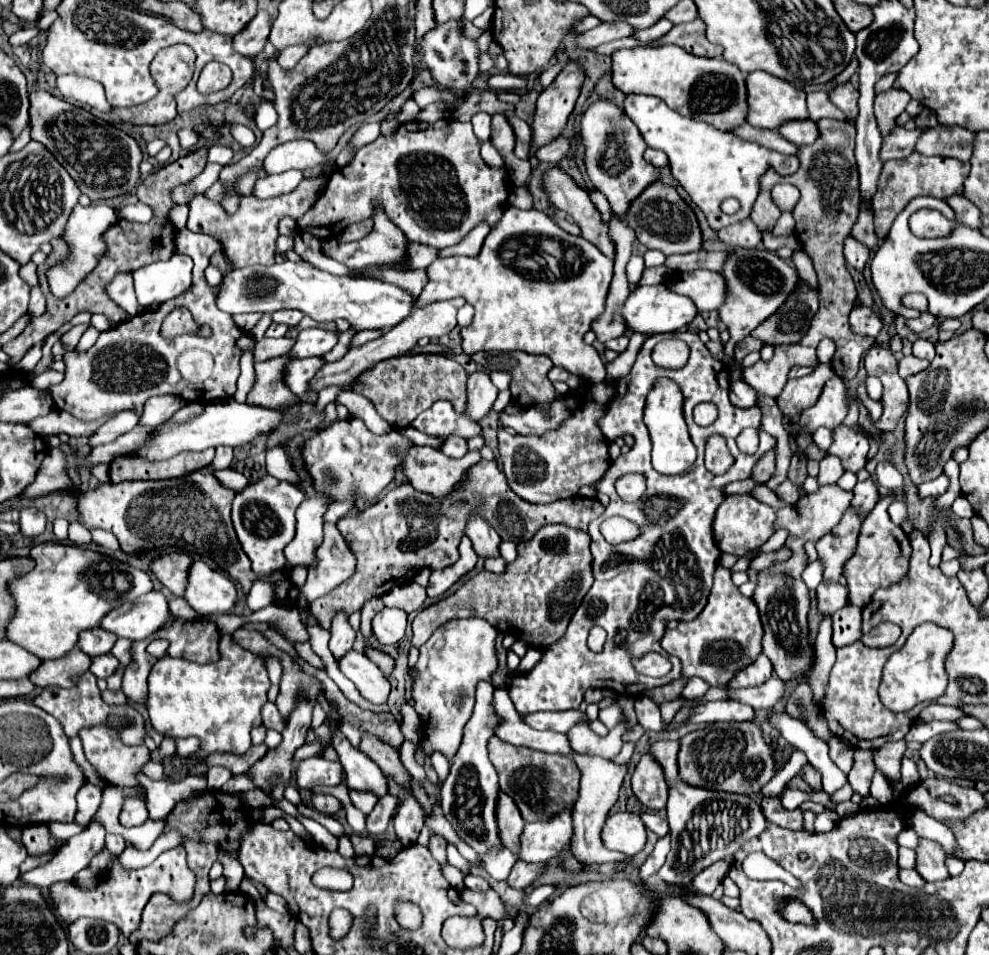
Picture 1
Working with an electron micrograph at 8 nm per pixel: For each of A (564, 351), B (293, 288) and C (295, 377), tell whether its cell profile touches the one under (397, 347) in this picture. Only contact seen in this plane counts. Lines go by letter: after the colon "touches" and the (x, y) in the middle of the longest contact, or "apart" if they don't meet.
A: touches (443, 299)
B: touches (402, 319)
C: touches (313, 378)

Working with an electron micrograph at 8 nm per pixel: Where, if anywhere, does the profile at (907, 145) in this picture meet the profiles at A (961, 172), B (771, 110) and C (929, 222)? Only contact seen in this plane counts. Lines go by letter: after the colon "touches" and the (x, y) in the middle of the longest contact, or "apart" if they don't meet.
A: touches (894, 158)
B: apart
C: apart

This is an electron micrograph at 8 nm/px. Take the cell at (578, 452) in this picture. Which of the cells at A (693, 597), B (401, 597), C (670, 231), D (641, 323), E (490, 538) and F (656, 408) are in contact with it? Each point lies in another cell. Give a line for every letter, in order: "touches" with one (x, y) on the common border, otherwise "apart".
A: touches (599, 423)
B: apart
C: apart
D: apart
E: apart
F: apart

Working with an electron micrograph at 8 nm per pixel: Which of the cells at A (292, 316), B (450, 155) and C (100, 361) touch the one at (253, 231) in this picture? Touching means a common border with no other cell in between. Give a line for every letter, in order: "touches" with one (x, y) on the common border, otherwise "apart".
A: apart
B: touches (316, 201)
C: touches (204, 234)

